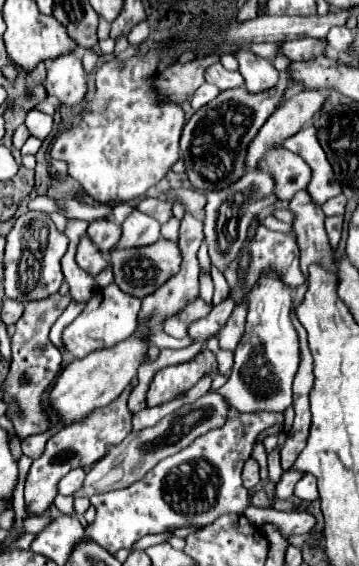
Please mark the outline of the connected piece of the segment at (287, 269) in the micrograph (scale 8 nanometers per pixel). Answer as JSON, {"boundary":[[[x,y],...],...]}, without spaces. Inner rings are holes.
{"boundary":[[[259,227],[257,229],[257,235],[255,239],[247,245],[249,253],[251,253],[251,265],[249,265],[249,271],[247,271],[247,277],[245,277],[245,287],[239,287],[239,279],[237,279],[237,259],[235,263],[231,263],[227,269],[225,269],[225,279],[235,295],[235,301],[243,301],[247,297],[247,293],[251,291],[253,283],[257,281],[259,273],[263,269],[277,269],[281,275],[283,275],[283,281],[295,289],[303,283],[303,275],[299,271],[299,247],[297,247],[297,235],[295,233],[275,233],[275,231],[269,231],[265,227]]]}

